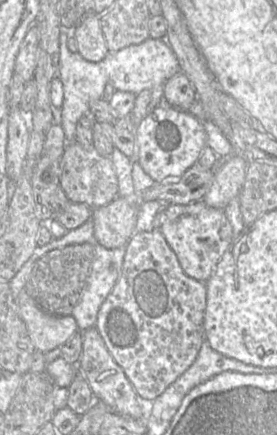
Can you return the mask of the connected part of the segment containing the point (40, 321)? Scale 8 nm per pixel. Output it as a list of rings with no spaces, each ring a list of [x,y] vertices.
[[[26,289],[19,292],[16,303],[36,350],[46,353],[61,347],[79,331],[72,315],[55,316],[44,312]]]

